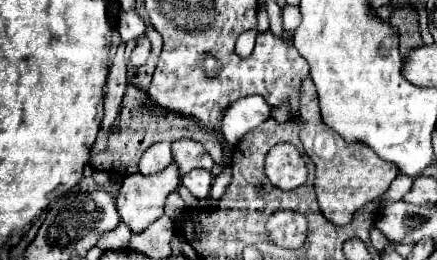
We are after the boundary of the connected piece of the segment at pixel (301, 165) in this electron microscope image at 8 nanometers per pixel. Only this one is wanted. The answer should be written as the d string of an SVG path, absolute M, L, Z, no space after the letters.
M289 142L277 144L265 158L265 174L273 186L295 190L306 182L308 171L303 154Z

